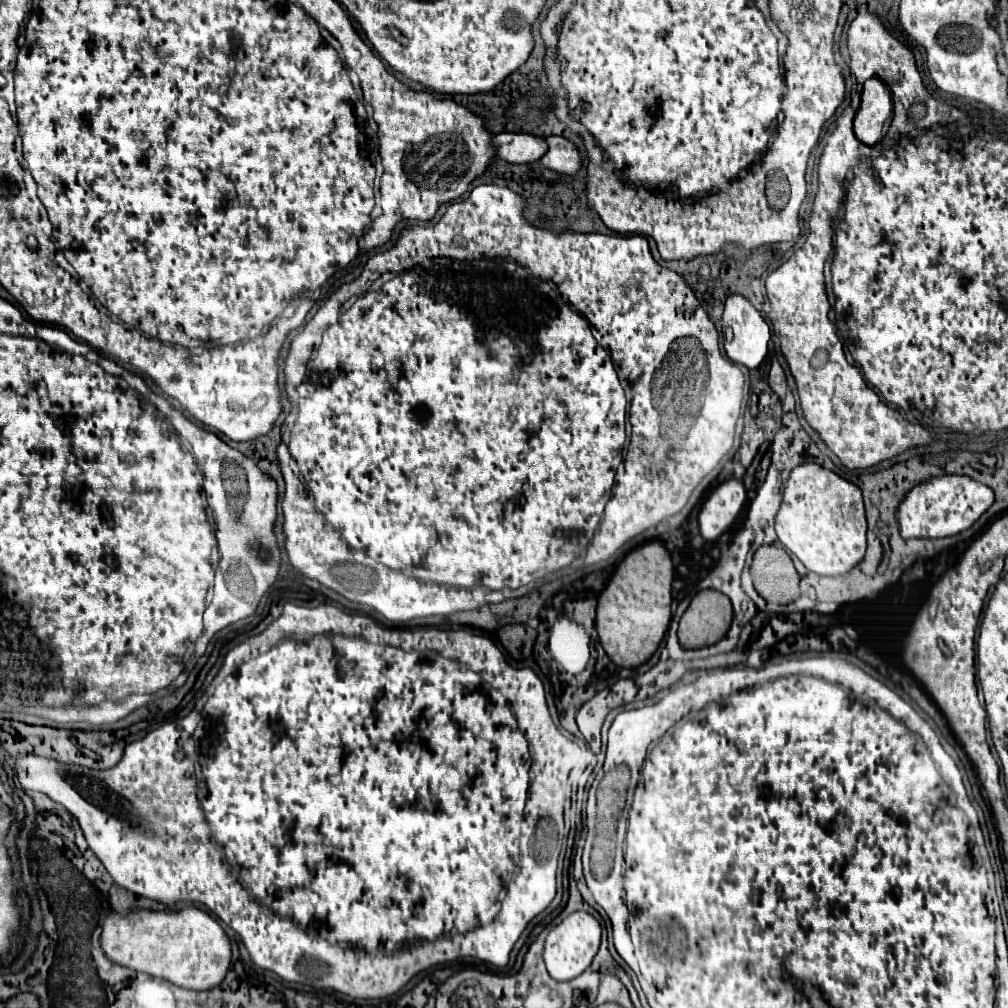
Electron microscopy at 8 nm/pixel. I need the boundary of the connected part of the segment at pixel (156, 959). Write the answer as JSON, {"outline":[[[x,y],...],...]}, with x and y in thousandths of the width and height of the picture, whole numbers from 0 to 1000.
{"outline":[[[193,899],[182,901],[180,905],[132,903],[130,909],[112,905],[102,917],[100,938],[112,954],[188,982],[213,980],[229,958],[229,937],[225,927],[215,913]]]}

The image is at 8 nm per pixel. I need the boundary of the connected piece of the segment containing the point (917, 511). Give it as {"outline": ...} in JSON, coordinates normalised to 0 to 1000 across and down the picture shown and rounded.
{"outline":[[[938,470],[908,480],[892,498],[892,504],[888,506],[888,516],[892,520],[892,530],[896,536],[904,534],[932,536],[939,532],[949,532],[951,528],[963,524],[985,498],[987,490],[981,482],[961,472]]]}

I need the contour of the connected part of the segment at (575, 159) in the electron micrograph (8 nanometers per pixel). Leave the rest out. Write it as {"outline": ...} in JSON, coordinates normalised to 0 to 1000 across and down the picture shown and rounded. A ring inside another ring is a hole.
{"outline":[[[559,135],[541,137],[545,149],[539,153],[535,163],[553,173],[570,173],[576,165],[576,155],[572,147]]]}

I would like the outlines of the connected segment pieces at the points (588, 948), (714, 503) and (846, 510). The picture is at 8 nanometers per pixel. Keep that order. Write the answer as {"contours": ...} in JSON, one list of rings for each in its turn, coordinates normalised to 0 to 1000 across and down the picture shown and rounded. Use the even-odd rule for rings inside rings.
{"contours":[[[[568,905],[563,911],[559,911],[559,915],[553,917],[543,927],[543,933],[541,933],[539,952],[543,956],[545,968],[553,974],[563,974],[563,972],[568,972],[574,966],[578,966],[594,942],[594,933],[596,933],[596,917],[586,907]],[[557,923],[561,923],[561,925],[557,925]]],[[[721,476],[707,486],[693,508],[693,528],[699,538],[711,538],[731,514],[739,498],[739,484],[733,476]]],[[[813,460],[791,462],[779,482],[777,500],[769,514],[769,526],[781,546],[785,546],[803,567],[813,571],[836,571],[858,552],[858,504],[854,486]]]]}

